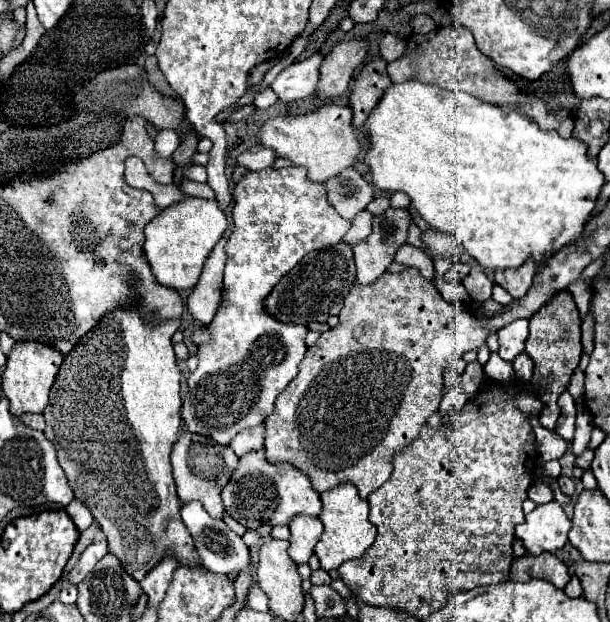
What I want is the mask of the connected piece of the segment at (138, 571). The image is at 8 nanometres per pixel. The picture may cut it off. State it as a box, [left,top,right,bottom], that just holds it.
[43,309,201,581]

